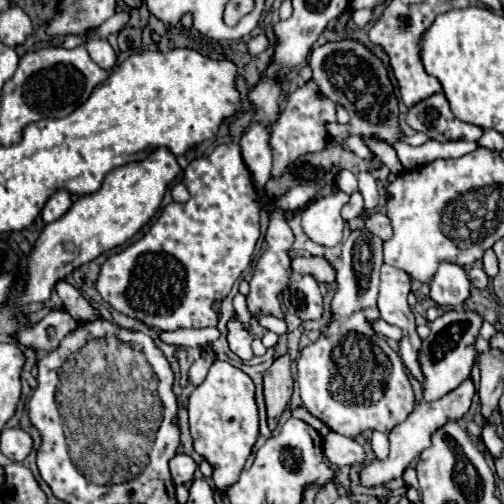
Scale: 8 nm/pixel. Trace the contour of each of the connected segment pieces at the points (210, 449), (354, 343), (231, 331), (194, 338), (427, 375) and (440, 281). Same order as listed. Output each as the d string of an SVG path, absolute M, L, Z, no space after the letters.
M214 361L202 385L188 399L188 421L194 451L200 453L214 469L214 485L224 491L242 473L242 467L258 439L258 407L254 399L254 383L250 375L228 361Z
M364 229L352 231L342 247L342 263L330 303L332 319L320 337L300 351L296 361L302 405L332 431L350 439L366 429L388 433L414 409L414 391L400 355L372 327L374 319L380 317L376 301L382 263L382 241Z
M252 317L252 327L250 329L244 329L242 323L238 319L232 319L228 323L228 343L230 343L230 349L244 361L248 361L250 357L254 357L252 349L250 349L250 343L254 337L262 337L266 333L266 329L262 329L258 325L258 321Z
M208 327L204 331L192 331L192 329L160 331L160 341L166 345L176 345L176 347L200 347L200 345L216 341L218 337L220 337L220 331L216 327Z
M454 309L446 311L442 317L430 323L430 335L422 341L422 347L418 351L418 361L420 361L420 371L424 375L422 379L422 397L424 401L436 401L456 389L468 375L474 365L476 349L474 341L478 337L478 331L482 327L482 315L474 311L464 311L464 309Z
M442 263L430 283L430 297L436 305L464 303L470 295L470 277L464 267L456 263Z

